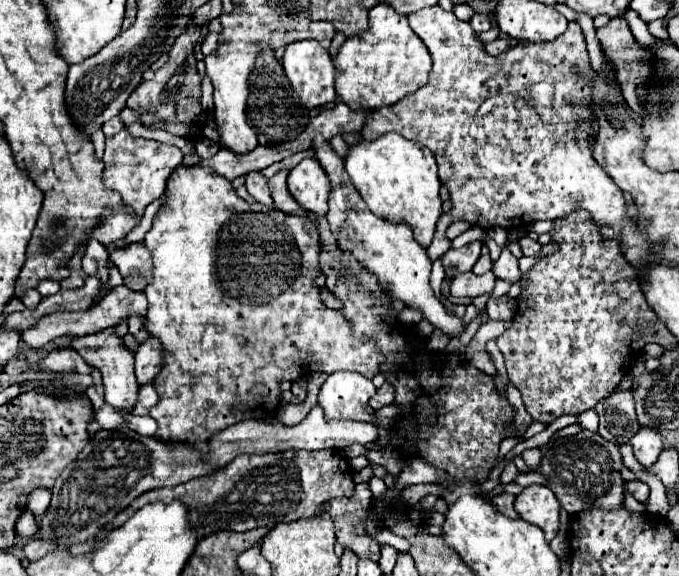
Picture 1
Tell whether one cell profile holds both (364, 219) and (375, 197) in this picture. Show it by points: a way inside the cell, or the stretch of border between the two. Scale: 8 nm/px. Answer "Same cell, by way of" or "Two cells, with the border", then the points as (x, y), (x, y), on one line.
Two cells, with the border (343, 159), (346, 172), (354, 188), (358, 190), (368, 208), (376, 216), (381, 216), (392, 222), (405, 222), (409, 224), (416, 239)

